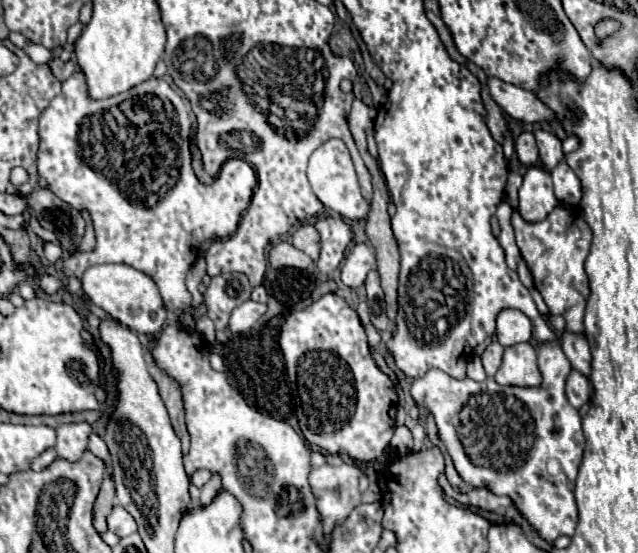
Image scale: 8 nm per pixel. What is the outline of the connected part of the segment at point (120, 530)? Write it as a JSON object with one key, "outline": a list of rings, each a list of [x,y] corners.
{"outline":[[[116,505],[112,509],[112,513],[108,515],[108,529],[112,533],[116,533],[118,537],[128,537],[128,535],[138,531],[134,517],[124,507],[120,507],[120,505]]]}

